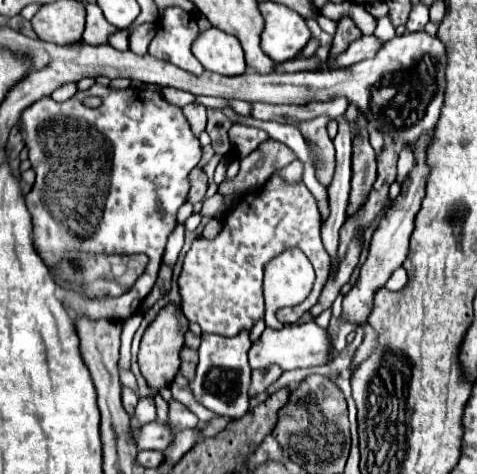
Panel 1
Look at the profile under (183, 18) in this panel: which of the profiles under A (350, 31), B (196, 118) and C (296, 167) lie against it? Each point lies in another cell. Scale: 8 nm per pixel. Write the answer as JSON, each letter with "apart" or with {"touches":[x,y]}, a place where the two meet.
{"A":"apart","B":"apart","C":"apart"}

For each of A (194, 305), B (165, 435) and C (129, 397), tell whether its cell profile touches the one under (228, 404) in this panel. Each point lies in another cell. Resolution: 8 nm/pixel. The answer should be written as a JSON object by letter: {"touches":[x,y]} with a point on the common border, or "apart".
{"A":{"touches":[226,335]},"B":"apart","C":"apart"}

